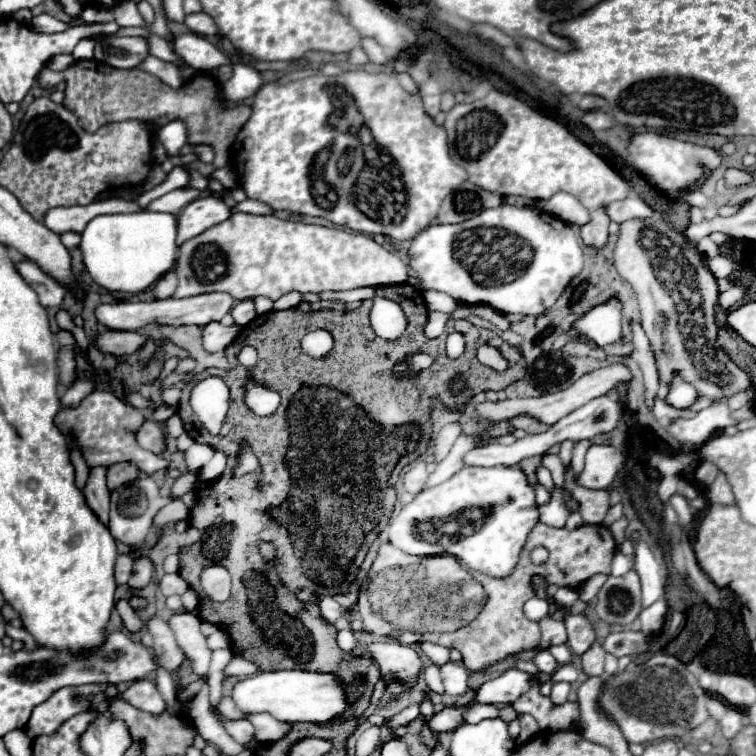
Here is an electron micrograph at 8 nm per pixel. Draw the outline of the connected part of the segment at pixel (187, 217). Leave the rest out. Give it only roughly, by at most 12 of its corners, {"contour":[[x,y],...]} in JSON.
{"contour":[[213,196],[187,204],[179,220],[177,244],[203,234],[231,216]]}

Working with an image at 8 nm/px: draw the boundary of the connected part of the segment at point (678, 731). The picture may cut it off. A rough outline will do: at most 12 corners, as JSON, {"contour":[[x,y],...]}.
{"contour":[[657,652],[607,676],[601,706],[631,744],[685,738],[709,714],[683,662]]}

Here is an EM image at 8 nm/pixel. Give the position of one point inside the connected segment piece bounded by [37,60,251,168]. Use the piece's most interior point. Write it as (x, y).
(96, 93)

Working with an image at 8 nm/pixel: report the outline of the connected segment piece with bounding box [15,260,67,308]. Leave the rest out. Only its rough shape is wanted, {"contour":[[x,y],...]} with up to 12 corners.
{"contour":[[29,260],[15,262],[41,306],[61,304],[67,290]]}

